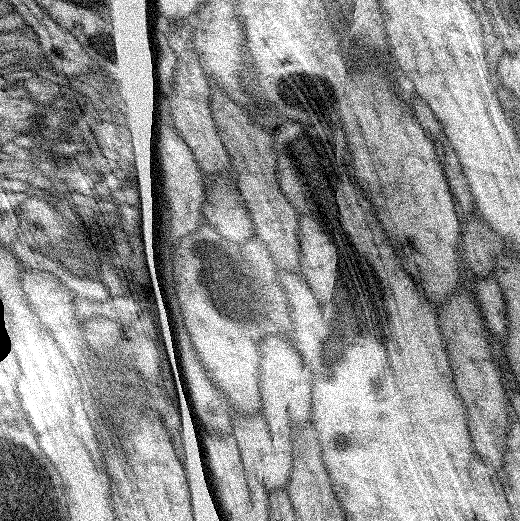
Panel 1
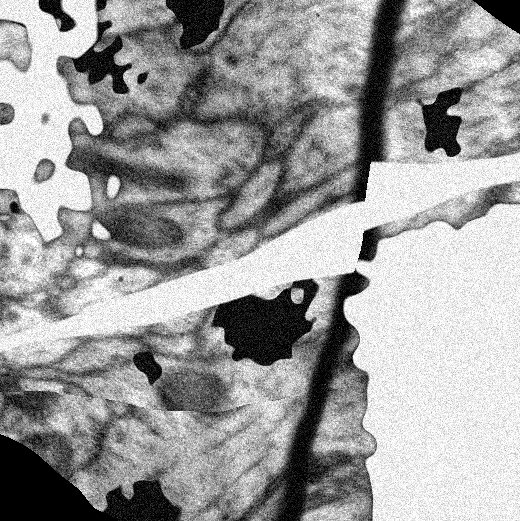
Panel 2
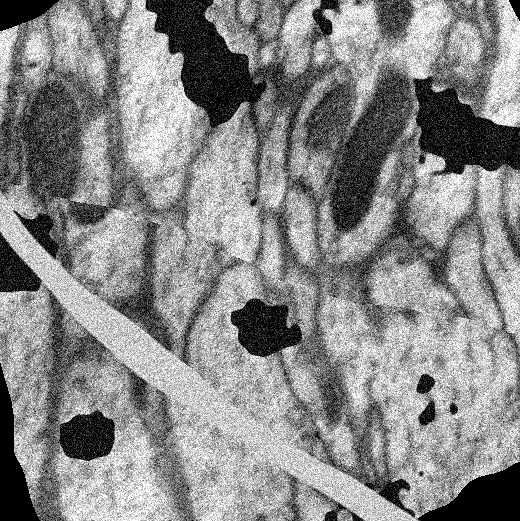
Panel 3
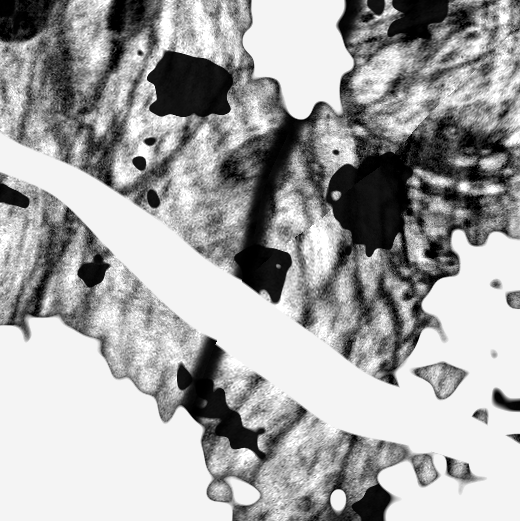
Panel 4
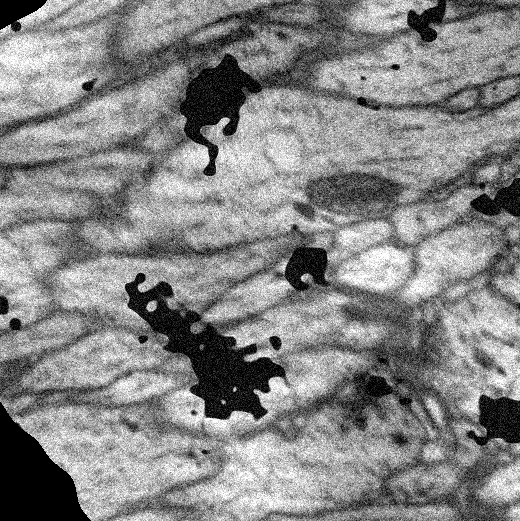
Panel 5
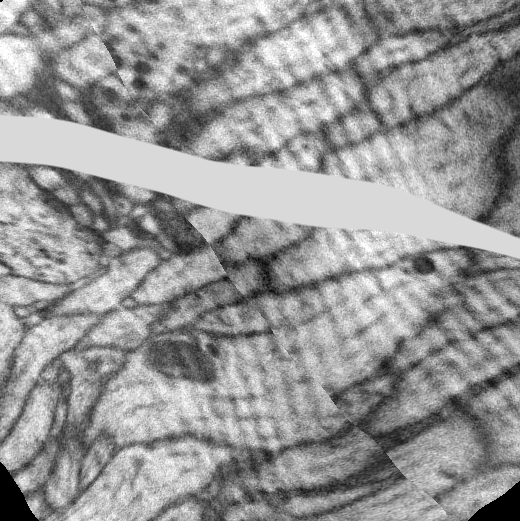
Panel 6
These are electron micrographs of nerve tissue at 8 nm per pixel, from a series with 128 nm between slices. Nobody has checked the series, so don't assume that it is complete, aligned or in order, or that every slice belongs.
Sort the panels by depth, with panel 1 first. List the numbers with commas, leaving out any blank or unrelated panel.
1, 4, 6, 5, 2, 3

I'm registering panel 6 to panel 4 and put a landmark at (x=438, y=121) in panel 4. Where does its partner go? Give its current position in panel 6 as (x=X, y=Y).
(x=81, y=240)

